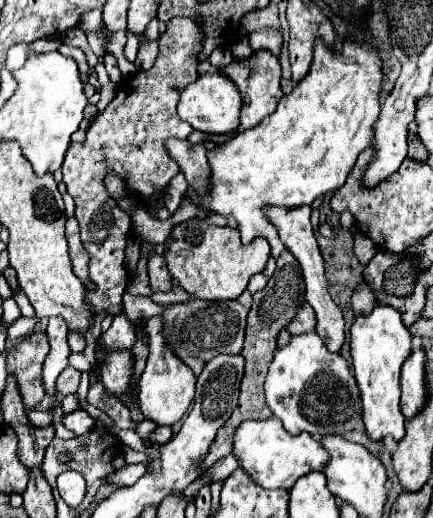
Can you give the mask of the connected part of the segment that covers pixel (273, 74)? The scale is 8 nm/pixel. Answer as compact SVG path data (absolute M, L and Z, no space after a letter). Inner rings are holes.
M266 50L254 52L248 60L232 62L230 66L222 68L226 76L230 76L232 82L236 82L240 94L242 94L242 114L240 114L240 126L238 132L244 132L246 128L256 126L264 116L272 114L276 110L278 100L284 96L280 90L280 62L276 56L272 56Z

